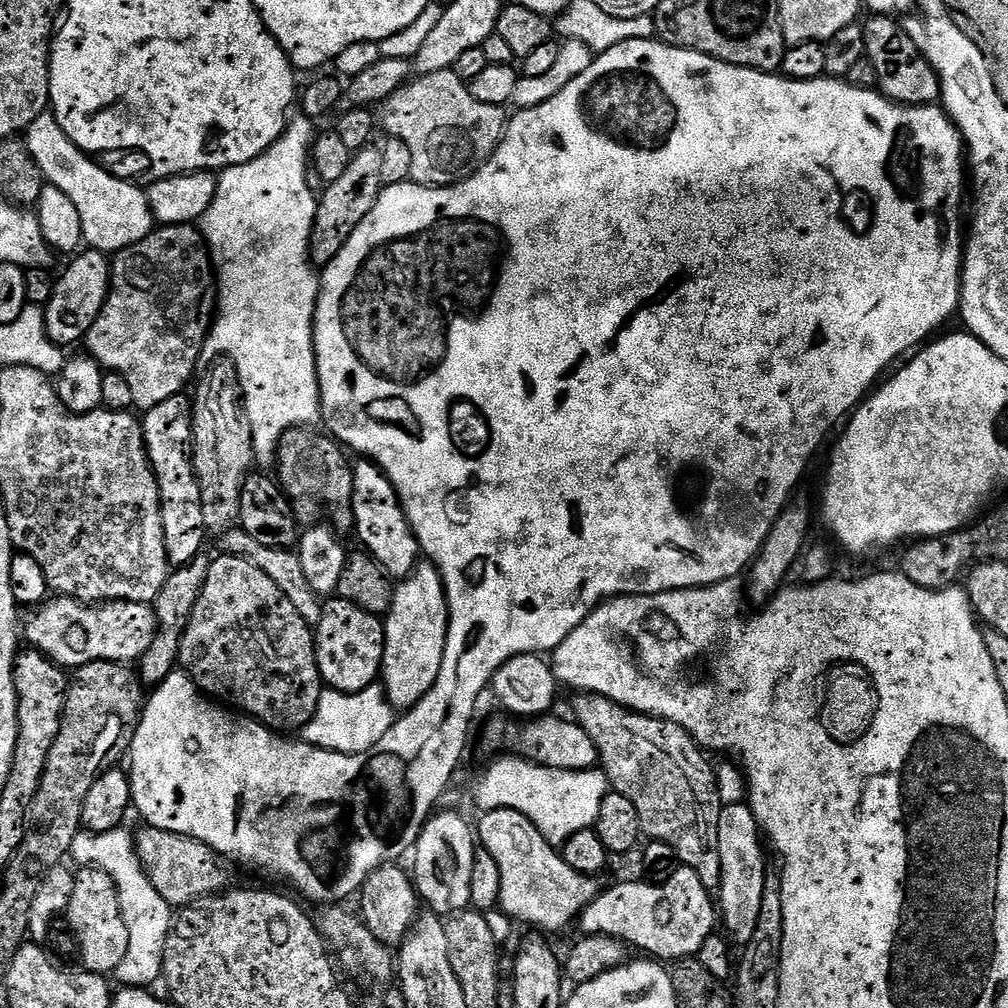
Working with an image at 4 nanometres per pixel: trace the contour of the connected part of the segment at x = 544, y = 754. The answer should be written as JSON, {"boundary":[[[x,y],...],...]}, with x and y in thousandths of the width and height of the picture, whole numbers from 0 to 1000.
{"boundary":[[[541,708],[535,712],[525,713],[523,716],[513,717],[511,713],[501,712],[499,709],[492,710],[480,722],[480,738],[488,746],[496,746],[492,748],[508,748],[513,742],[515,749],[520,752],[530,752],[531,757],[539,758],[542,762],[556,762],[560,766],[582,767],[582,762],[591,762],[595,749],[589,740],[589,736],[585,736],[585,728],[581,728],[578,718],[570,713],[555,714],[552,708]]]}

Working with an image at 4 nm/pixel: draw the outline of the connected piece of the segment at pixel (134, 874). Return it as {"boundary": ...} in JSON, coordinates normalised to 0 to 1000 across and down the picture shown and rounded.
{"boundary":[[[122,820],[114,821],[111,825],[75,826],[71,836],[70,852],[76,853],[76,858],[99,861],[112,872],[119,893],[120,909],[127,924],[128,938],[125,948],[118,954],[113,963],[113,970],[124,980],[146,981],[154,972],[160,971],[163,962],[163,939],[168,923],[171,922],[173,902],[171,898],[153,883],[143,860],[133,840],[130,828],[123,826]]]}

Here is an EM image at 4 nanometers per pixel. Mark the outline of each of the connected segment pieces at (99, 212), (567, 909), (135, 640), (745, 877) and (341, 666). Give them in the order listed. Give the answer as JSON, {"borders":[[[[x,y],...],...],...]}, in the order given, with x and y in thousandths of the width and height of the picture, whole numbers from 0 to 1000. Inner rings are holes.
{"borders":[[[[51,110],[44,111],[26,128],[26,142],[34,161],[51,186],[62,188],[81,216],[83,242],[88,247],[114,252],[123,246],[141,240],[153,229],[151,209],[147,204],[147,191],[142,186],[118,179],[94,163],[92,156],[83,151],[58,125]]],[[[490,804],[475,811],[474,837],[492,853],[496,868],[495,904],[512,913],[532,913],[536,921],[552,921],[572,912],[575,904],[597,884],[596,874],[590,869],[578,869],[565,863],[555,844],[534,827],[514,804]]],[[[57,590],[39,600],[29,613],[28,620],[23,620],[22,627],[28,630],[27,638],[44,651],[49,651],[55,659],[64,665],[74,665],[85,661],[89,657],[98,655],[113,655],[116,657],[138,656],[145,645],[149,645],[149,637],[153,637],[155,628],[155,609],[151,599],[134,599],[128,595],[112,595],[103,597],[98,602],[82,599],[79,595],[72,595],[70,591]]],[[[741,797],[715,801],[712,812],[712,835],[708,839],[709,848],[716,855],[712,901],[716,906],[717,920],[718,917],[722,920],[721,928],[734,938],[741,937],[744,927],[748,927],[748,919],[756,903],[760,864],[757,840],[759,841],[759,838],[756,836],[754,818],[751,817]]],[[[329,593],[324,596],[317,604],[317,615],[312,620],[312,644],[313,647],[313,660],[317,666],[318,676],[330,687],[358,687],[364,683],[370,682],[374,678],[375,672],[379,667],[379,658],[381,655],[381,620],[378,612],[368,611],[363,605],[351,601],[347,597],[336,593]]]]}

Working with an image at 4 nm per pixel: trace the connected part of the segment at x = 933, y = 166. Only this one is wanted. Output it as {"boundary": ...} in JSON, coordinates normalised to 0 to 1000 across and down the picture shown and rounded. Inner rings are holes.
{"boundary":[[[646,38],[619,41],[605,50],[594,53],[587,63],[581,65],[579,72],[573,73],[573,77],[569,77],[565,85],[550,93],[546,101],[538,101],[538,105],[515,108],[511,113],[513,115],[509,119],[507,116],[501,122],[500,135],[496,138],[495,145],[488,150],[485,159],[469,175],[455,179],[445,187],[425,187],[422,183],[408,181],[392,183],[386,187],[378,186],[377,194],[371,200],[367,212],[359,216],[351,232],[347,232],[343,244],[339,244],[339,248],[335,248],[335,252],[327,259],[325,265],[320,267],[316,275],[317,293],[313,295],[310,339],[313,353],[313,378],[317,385],[319,421],[330,429],[328,432],[342,445],[350,444],[351,447],[357,448],[353,450],[368,456],[389,479],[389,485],[393,487],[393,495],[401,513],[405,516],[409,529],[413,531],[414,538],[417,539],[420,555],[433,563],[437,576],[440,579],[440,591],[444,595],[444,628],[438,661],[435,665],[435,673],[431,681],[412,700],[398,709],[401,710],[398,714],[396,711],[389,717],[387,724],[383,724],[383,728],[379,728],[379,732],[367,744],[344,750],[341,746],[313,742],[308,737],[299,736],[297,733],[294,735],[294,732],[283,732],[263,718],[258,718],[254,714],[211,696],[195,683],[186,667],[173,665],[150,684],[151,691],[148,692],[147,699],[142,699],[139,713],[129,731],[131,762],[129,761],[127,766],[127,779],[131,782],[130,801],[134,805],[135,802],[139,805],[139,810],[143,813],[142,816],[146,820],[160,821],[178,829],[199,833],[215,849],[231,858],[234,856],[242,861],[255,861],[266,869],[279,869],[280,872],[287,873],[304,892],[311,893],[312,896],[317,897],[316,899],[329,899],[334,895],[341,895],[344,889],[352,890],[372,861],[392,854],[397,851],[393,849],[399,848],[404,841],[406,844],[412,838],[417,824],[420,823],[425,811],[430,809],[434,801],[432,798],[436,796],[437,789],[443,784],[444,777],[447,776],[448,769],[451,768],[452,761],[460,750],[460,741],[464,738],[464,725],[468,722],[468,709],[472,706],[472,697],[475,696],[476,689],[487,680],[488,670],[503,655],[511,651],[547,648],[582,613],[588,603],[594,603],[608,593],[648,591],[654,587],[668,587],[674,583],[698,583],[701,579],[731,574],[735,570],[733,567],[737,568],[753,552],[758,535],[764,530],[768,518],[774,513],[780,501],[787,495],[786,487],[789,486],[790,479],[793,478],[794,471],[802,460],[802,455],[809,450],[810,443],[816,438],[817,432],[829,420],[832,422],[862,392],[866,382],[878,372],[877,365],[884,366],[896,349],[904,350],[912,346],[922,334],[932,330],[934,328],[932,325],[943,313],[947,314],[952,305],[952,270],[956,267],[958,237],[957,227],[955,225],[952,227],[952,205],[956,202],[956,187],[958,190],[958,148],[952,137],[952,131],[941,119],[940,112],[936,106],[889,103],[872,90],[843,85],[837,77],[783,79],[777,73],[753,71],[747,67],[721,63],[695,52],[684,48],[671,48],[667,44]]]}

